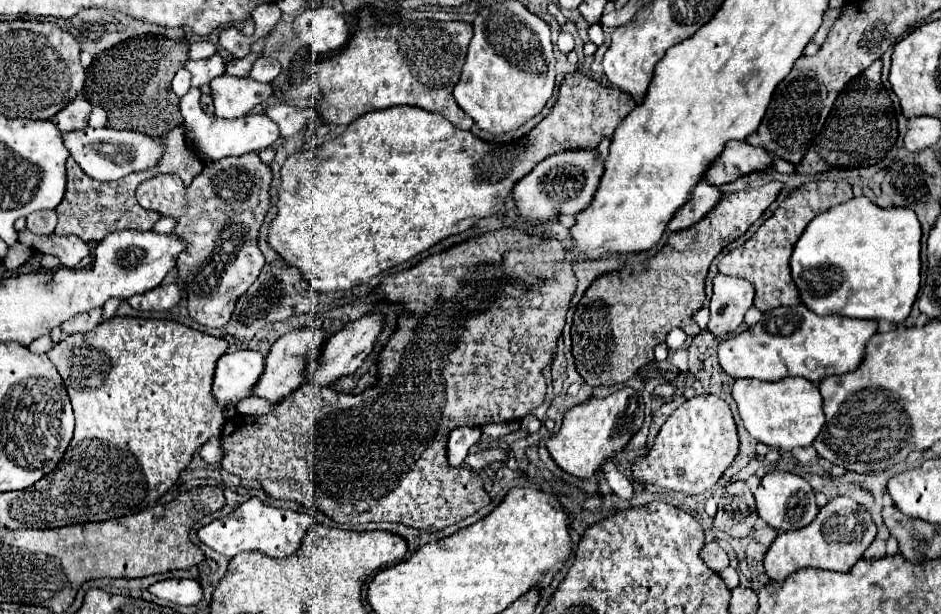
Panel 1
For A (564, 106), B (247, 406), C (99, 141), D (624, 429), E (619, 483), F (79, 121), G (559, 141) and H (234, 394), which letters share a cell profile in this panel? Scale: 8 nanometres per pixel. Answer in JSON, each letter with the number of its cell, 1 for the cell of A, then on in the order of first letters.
{"A":1,"B":2,"C":3,"D":4,"E":5,"F":6,"G":1,"H":7}

